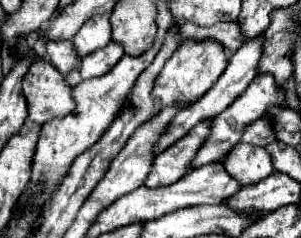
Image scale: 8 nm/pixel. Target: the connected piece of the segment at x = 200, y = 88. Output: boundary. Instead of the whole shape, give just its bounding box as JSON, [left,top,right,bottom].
[154,39,228,107]

